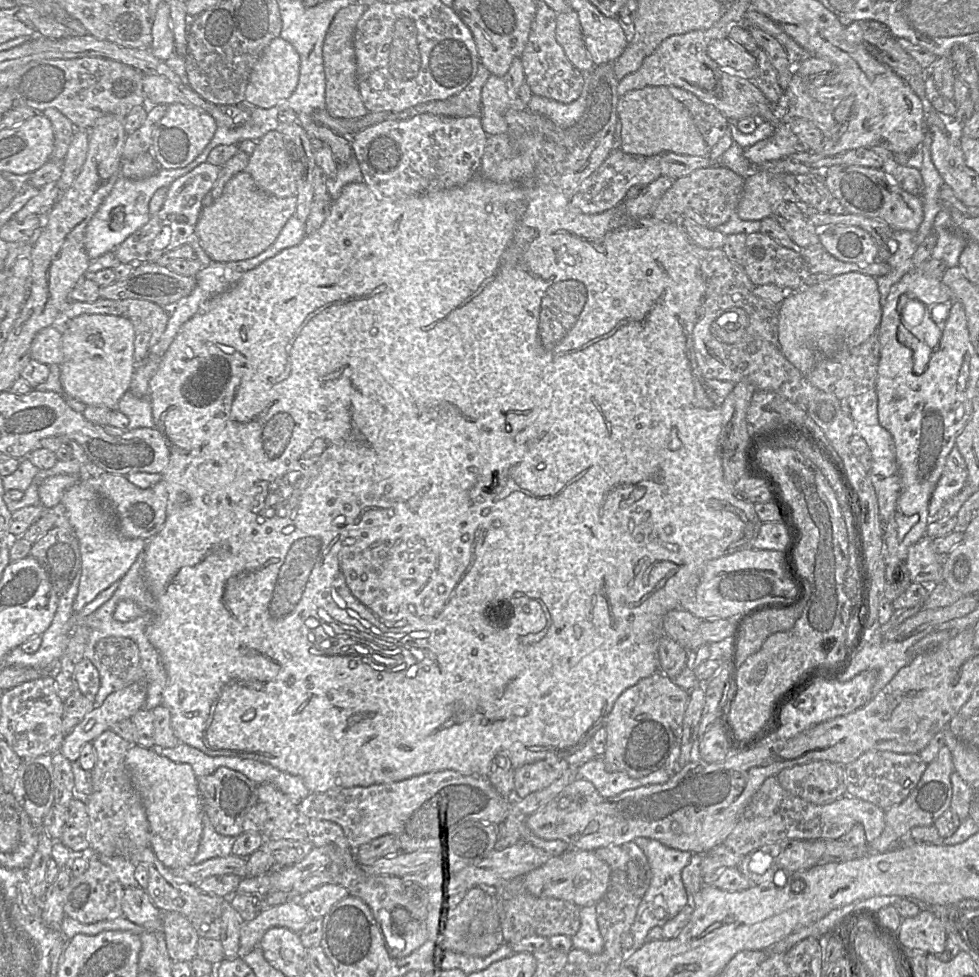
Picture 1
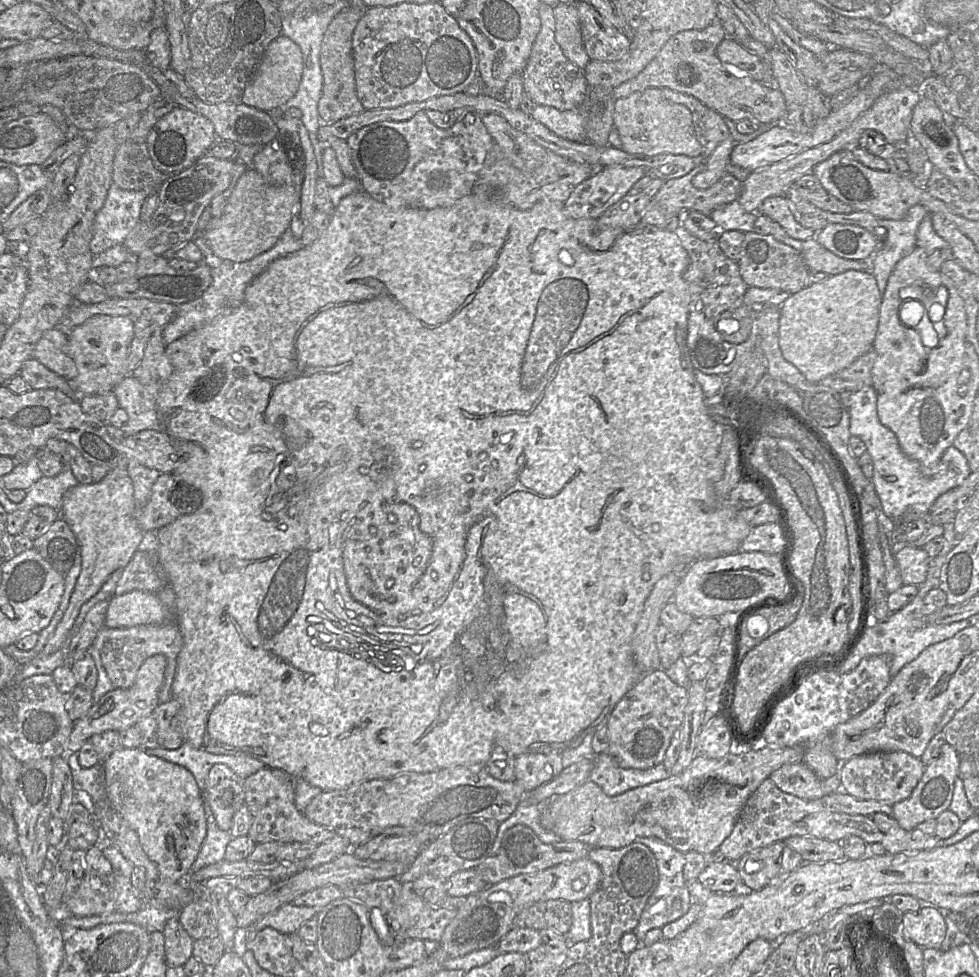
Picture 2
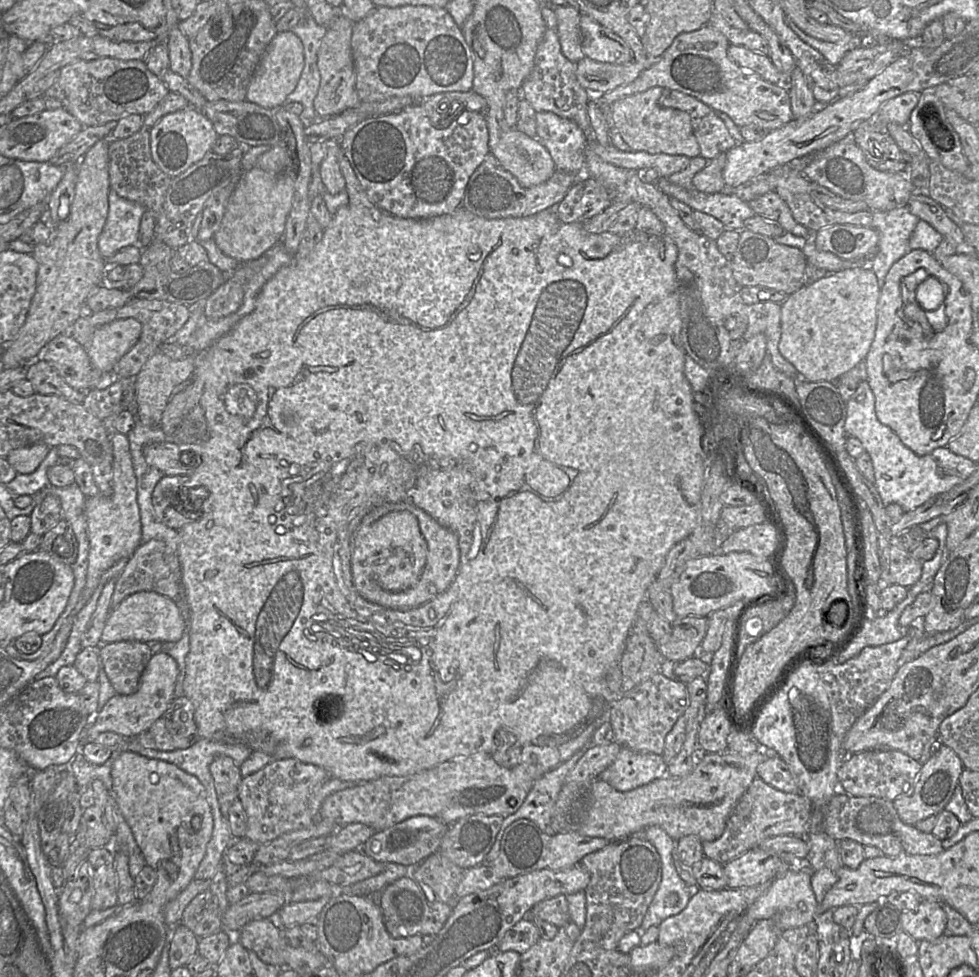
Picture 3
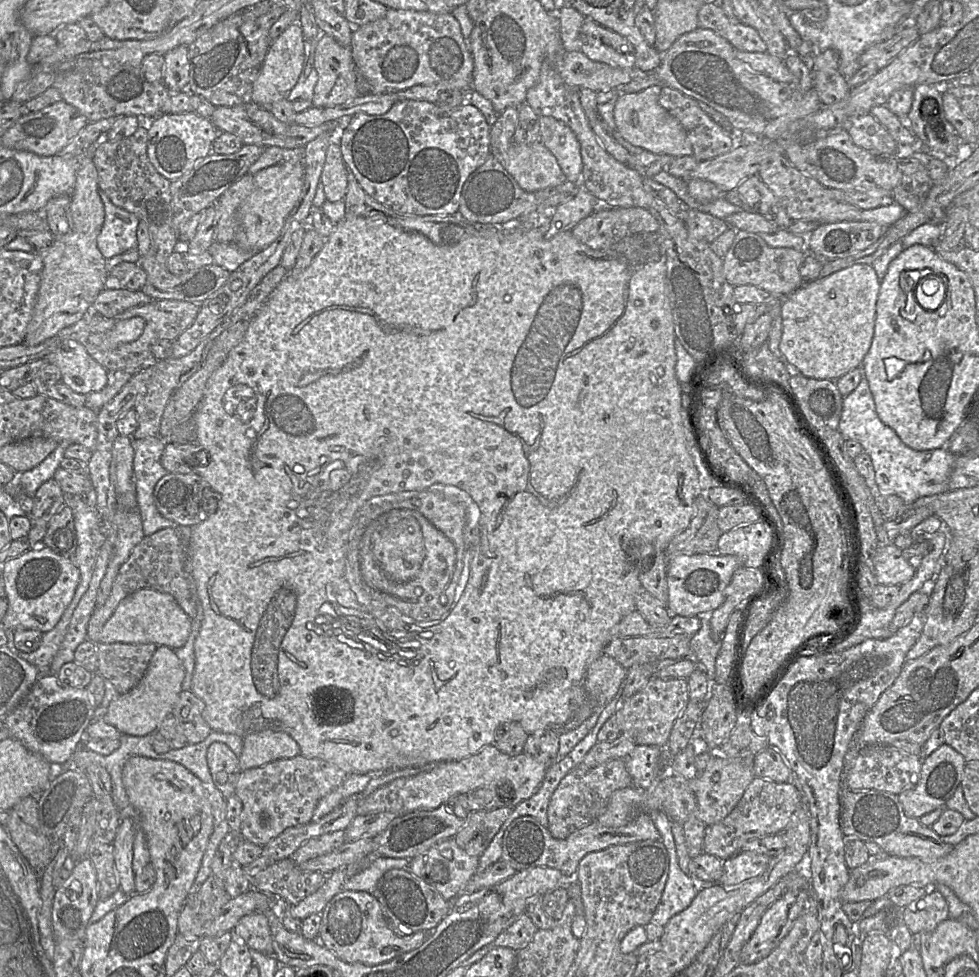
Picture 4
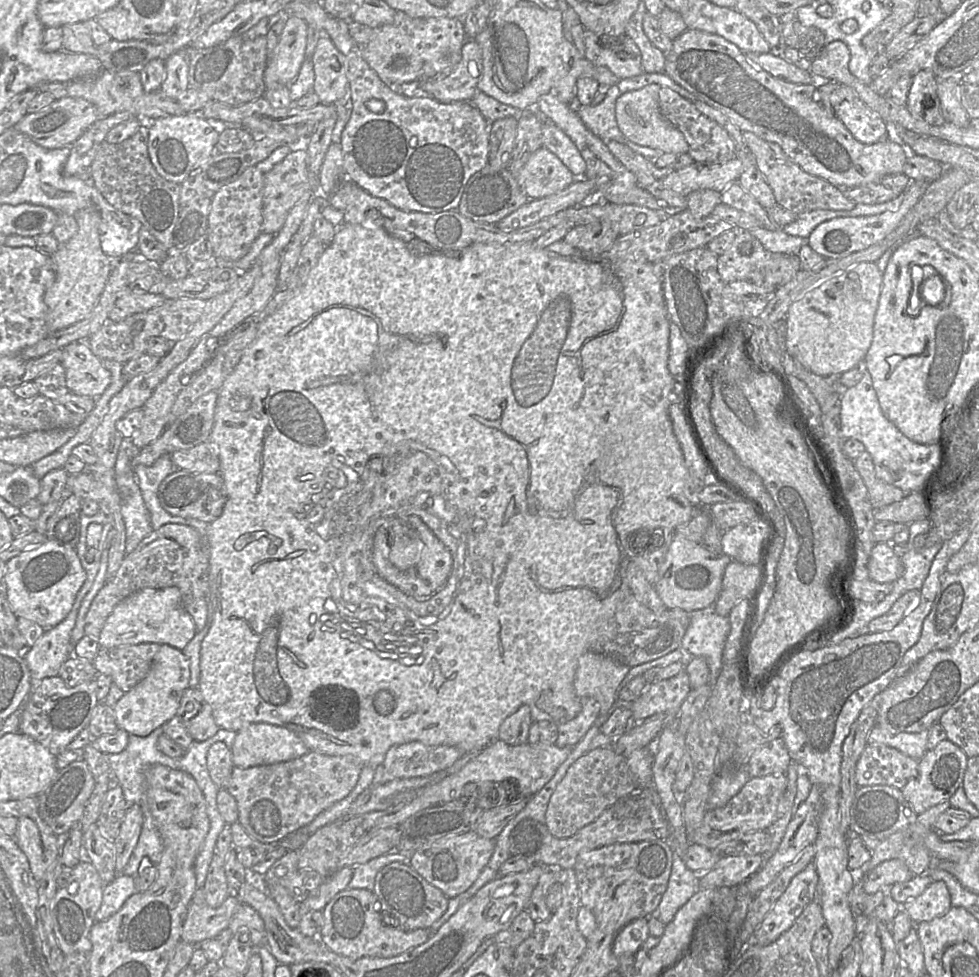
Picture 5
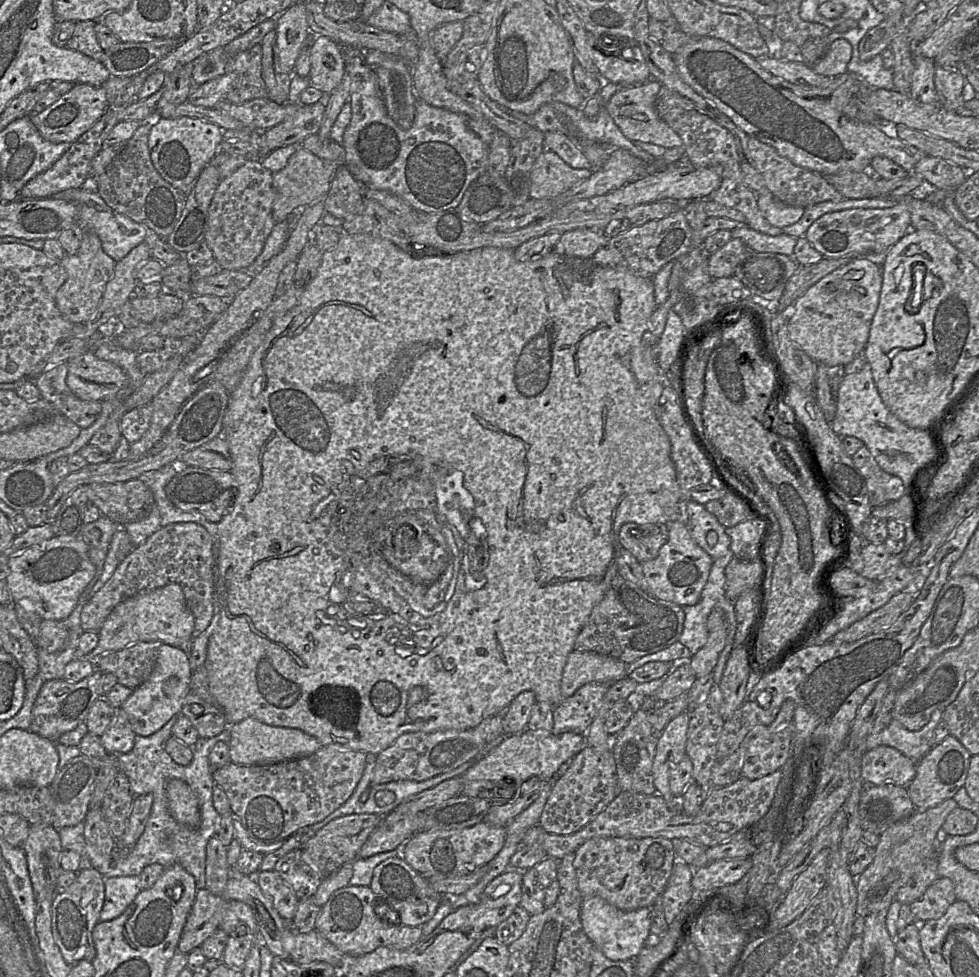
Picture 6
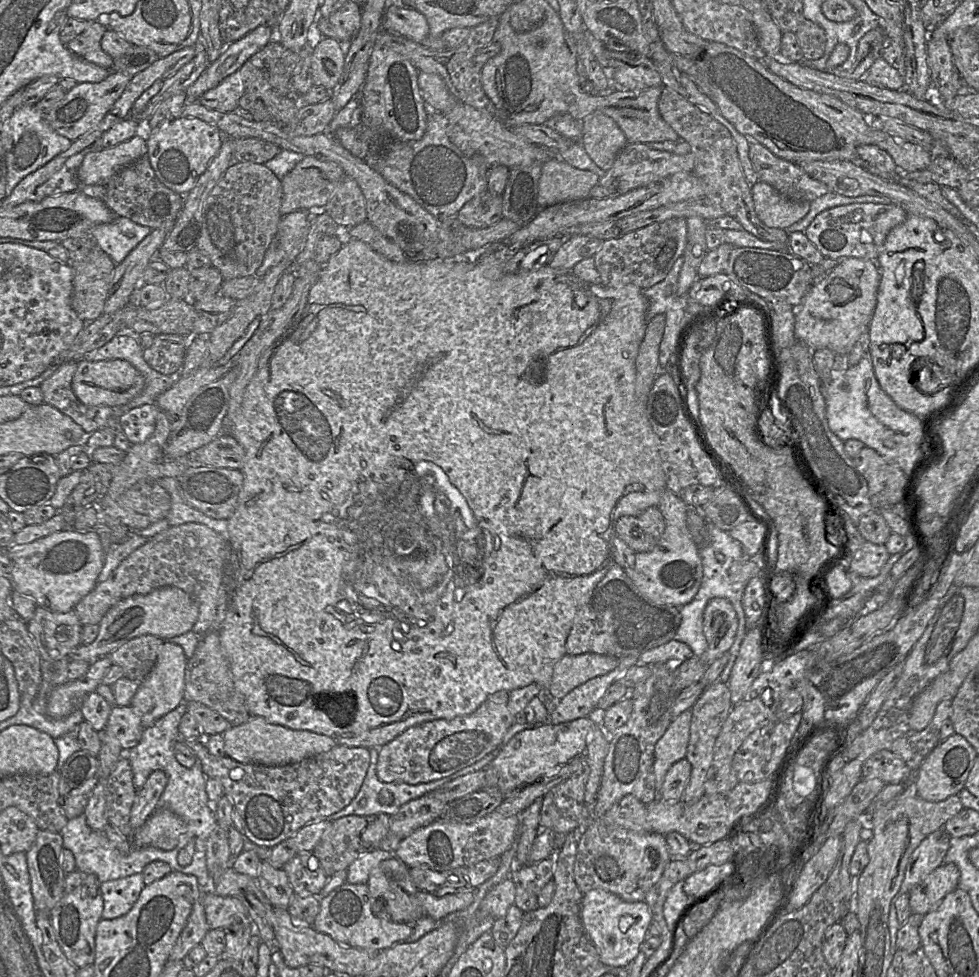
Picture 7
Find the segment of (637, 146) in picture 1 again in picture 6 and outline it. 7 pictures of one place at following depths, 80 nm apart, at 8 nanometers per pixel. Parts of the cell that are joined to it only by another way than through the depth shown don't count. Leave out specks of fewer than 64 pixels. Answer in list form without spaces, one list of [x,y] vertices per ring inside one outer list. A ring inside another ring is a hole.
[[[649,80],[641,85],[623,88],[610,98],[605,108],[623,135],[632,142],[652,143],[666,149],[682,147],[681,137],[657,114],[655,100],[661,86],[656,80]]]

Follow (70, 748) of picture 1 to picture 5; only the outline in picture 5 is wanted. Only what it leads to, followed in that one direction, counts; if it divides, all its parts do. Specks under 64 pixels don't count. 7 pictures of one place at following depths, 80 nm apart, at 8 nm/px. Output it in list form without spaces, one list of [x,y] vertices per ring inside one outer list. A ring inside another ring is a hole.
[[[167,644],[160,645],[147,676],[113,707],[118,729],[129,735],[146,737],[176,716],[183,692],[189,688],[189,661],[182,651]]]

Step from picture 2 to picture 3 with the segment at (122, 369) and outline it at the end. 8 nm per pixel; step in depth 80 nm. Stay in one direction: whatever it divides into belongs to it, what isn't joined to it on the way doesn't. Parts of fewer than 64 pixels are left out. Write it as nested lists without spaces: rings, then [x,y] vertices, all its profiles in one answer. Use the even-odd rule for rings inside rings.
[[[134,318],[119,319],[99,327],[85,347],[97,370],[111,374],[116,363],[137,343],[142,325]]]

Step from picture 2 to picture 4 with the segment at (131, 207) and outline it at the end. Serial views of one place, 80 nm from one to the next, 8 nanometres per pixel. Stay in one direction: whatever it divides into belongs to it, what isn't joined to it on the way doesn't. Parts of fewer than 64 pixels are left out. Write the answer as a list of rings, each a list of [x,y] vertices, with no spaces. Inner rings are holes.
[[[100,189],[99,195],[104,205],[105,219],[97,238],[97,245],[104,258],[109,260],[115,255],[137,248],[137,228],[140,219],[113,204]]]

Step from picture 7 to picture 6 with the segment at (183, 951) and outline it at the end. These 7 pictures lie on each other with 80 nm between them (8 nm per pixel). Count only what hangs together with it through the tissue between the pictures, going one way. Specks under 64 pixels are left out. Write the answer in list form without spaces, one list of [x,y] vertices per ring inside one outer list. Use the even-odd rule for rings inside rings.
[[[198,889],[195,900],[182,929],[177,951],[188,954],[215,930],[223,917],[223,903],[221,896],[215,896],[207,889]]]

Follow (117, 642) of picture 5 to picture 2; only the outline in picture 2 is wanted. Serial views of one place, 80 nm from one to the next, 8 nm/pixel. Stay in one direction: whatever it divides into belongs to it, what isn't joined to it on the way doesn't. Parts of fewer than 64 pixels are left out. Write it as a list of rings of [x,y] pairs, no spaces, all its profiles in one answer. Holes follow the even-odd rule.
[[[134,590],[110,599],[105,625],[119,629],[161,625],[165,621],[166,613],[157,593]]]

